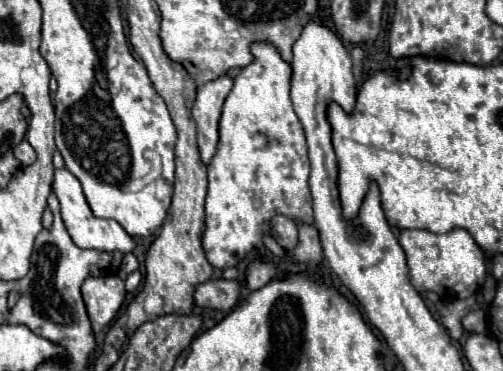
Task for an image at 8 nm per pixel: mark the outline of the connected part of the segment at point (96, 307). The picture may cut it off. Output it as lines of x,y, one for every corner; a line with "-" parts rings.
119,276
87,278
81,292
93,332
101,332
105,326
109,326
125,300
125,282

